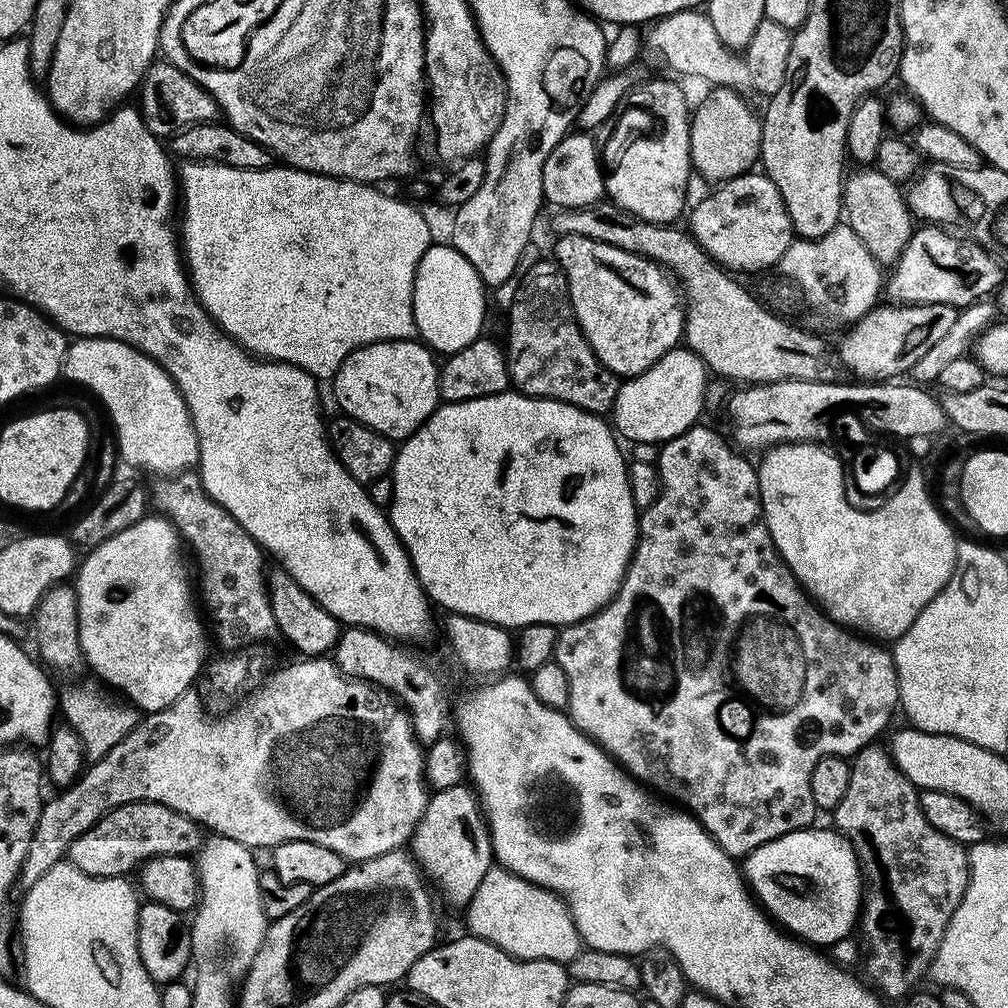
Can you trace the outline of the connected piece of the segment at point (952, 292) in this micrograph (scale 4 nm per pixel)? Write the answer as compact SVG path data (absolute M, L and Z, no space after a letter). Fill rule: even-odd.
M920 226L891 265L892 273L887 273L886 296L897 304L950 304L962 309L977 298L995 293L1002 283L1000 271L1001 265L994 257L967 239L939 226Z

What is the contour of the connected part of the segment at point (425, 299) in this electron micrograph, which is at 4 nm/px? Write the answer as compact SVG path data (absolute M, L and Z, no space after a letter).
M447 243L429 246L416 267L412 309L419 339L433 353L451 354L481 339L484 311L488 308L482 278L456 248Z

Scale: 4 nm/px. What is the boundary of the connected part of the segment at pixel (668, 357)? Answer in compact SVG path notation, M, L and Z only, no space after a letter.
M686 346L670 349L654 366L642 374L629 376L621 383L610 413L615 431L633 445L655 444L682 434L693 427L704 408L704 391L708 388L708 367Z

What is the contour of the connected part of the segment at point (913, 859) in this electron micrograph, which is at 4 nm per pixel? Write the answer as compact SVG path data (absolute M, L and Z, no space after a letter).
M869 744L851 761L850 786L834 810L834 828L856 849L866 877L858 924L864 927L867 979L881 997L903 1001L931 969L946 926L966 894L968 848L926 822L920 792L896 769L891 751L878 745Z

